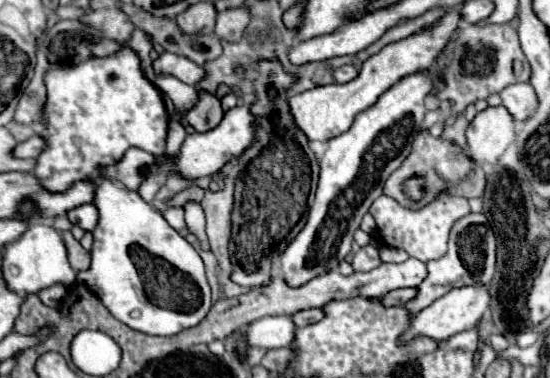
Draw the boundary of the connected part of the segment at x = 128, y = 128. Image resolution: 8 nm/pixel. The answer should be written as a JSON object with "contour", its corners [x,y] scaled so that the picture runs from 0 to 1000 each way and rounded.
{"contour":[[[224,114],[220,130],[213,140],[205,140],[205,146],[198,146],[198,151],[165,151],[165,156],[147,161],[140,172],[111,172],[111,177],[89,183],[82,193],[82,230],[85,230],[85,267],[82,267],[82,283],[78,283],[82,320],[78,320],[78,341],[71,352],[71,362],[82,368],[82,394],[71,405],[64,447],[60,447],[60,463],[71,474],[71,489],[82,505],[89,505],[89,511],[118,511],[140,479],[173,479],[176,463],[184,458],[184,447],[191,447],[198,437],[209,437],[216,421],[224,421],[224,410],[227,410],[227,399],[235,389],[253,389],[253,394],[275,405],[285,426],[293,426],[300,415],[300,373],[304,373],[304,341],[307,341],[307,304],[304,304],[304,288],[300,288],[300,267],[296,267],[293,241],[264,204],[260,183],[256,183],[256,156],[249,151],[249,140],[242,130],[231,124],[231,114]]]}

